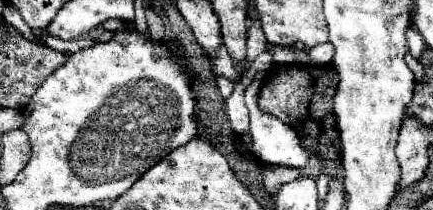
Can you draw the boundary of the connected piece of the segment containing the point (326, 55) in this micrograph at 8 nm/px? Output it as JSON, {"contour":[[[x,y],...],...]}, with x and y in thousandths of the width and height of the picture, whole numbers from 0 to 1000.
{"contour":[[[741,205],[714,233],[714,305],[723,314],[758,310],[771,262],[771,224],[764,205]]]}

